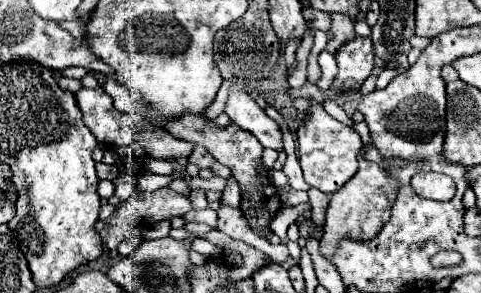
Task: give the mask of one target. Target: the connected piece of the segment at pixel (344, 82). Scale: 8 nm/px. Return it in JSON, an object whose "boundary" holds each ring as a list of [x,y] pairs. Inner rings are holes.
{"boundary":[[[355,36],[335,52],[339,72],[333,78],[331,88],[339,92],[337,96],[339,106],[349,104],[347,92],[353,92],[371,76],[373,58],[375,58],[373,40],[369,36]]]}

